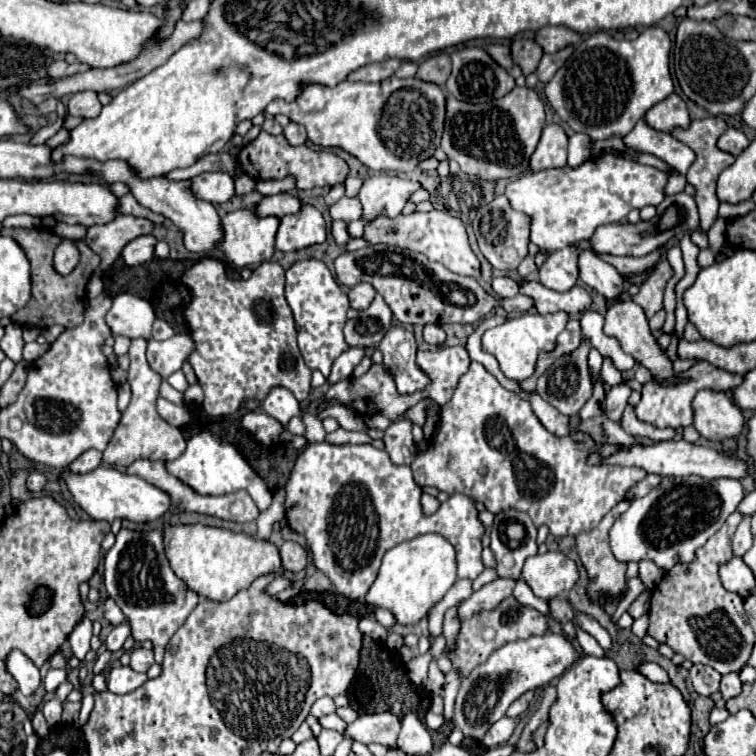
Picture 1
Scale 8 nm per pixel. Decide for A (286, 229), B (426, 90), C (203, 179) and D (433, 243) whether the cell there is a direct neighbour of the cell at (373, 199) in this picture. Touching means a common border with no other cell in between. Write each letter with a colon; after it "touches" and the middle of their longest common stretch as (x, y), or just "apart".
A: apart
B: touches (390, 172)
C: apart
D: touches (376, 216)

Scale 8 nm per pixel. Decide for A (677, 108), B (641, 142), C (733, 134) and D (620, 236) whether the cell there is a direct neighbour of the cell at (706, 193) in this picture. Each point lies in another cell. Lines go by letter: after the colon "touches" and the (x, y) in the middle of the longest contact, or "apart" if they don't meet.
A: touches (682, 127)
B: touches (688, 147)
C: touches (722, 149)
D: touches (697, 211)

